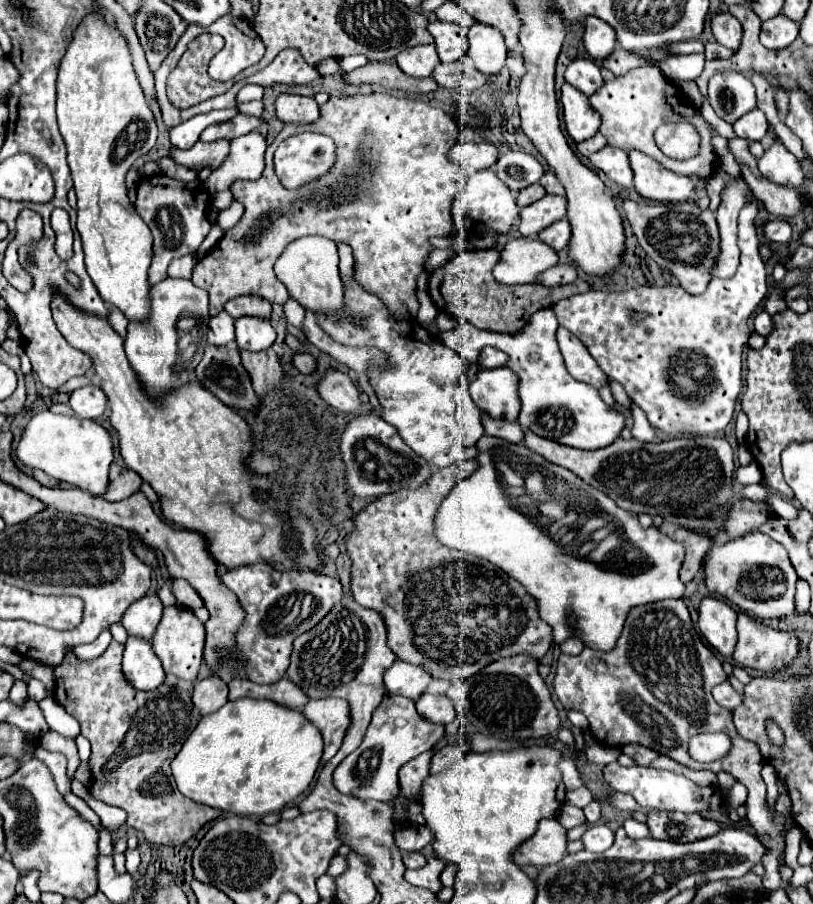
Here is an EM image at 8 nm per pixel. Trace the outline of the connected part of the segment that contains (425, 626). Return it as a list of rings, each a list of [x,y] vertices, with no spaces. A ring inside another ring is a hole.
[[[476,461],[452,463],[438,469],[430,481],[416,491],[404,489],[404,493],[374,499],[356,515],[354,529],[346,537],[348,557],[352,559],[352,595],[356,603],[382,615],[388,631],[388,645],[398,659],[418,667],[426,665],[422,669],[432,677],[448,681],[468,679],[492,661],[508,655],[528,653],[542,659],[552,645],[552,627],[540,619],[536,601],[528,597],[526,589],[516,579],[508,577],[500,567],[474,555],[448,549],[432,537],[432,517],[442,497],[450,493],[456,481],[470,477],[476,467]]]

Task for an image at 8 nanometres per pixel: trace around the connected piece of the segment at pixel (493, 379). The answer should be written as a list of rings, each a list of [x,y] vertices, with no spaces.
[[[480,369],[470,393],[474,403],[492,419],[516,421],[520,401],[516,399],[516,377],[510,369]]]

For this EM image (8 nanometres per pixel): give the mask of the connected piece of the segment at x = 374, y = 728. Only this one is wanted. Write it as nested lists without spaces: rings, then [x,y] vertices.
[[[386,695],[382,703],[374,709],[372,721],[364,733],[360,747],[350,753],[340,767],[334,771],[334,785],[340,793],[358,797],[362,801],[390,801],[400,793],[398,769],[416,755],[436,747],[444,737],[444,725],[436,725],[418,715],[414,701],[398,695]]]

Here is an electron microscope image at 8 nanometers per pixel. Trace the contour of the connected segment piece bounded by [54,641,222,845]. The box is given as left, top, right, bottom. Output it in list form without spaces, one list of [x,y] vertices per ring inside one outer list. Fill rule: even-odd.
[[[112,641],[108,649],[96,659],[88,661],[84,665],[58,665],[54,668],[55,676],[58,676],[56,687],[59,692],[54,693],[56,700],[72,717],[78,719],[82,727],[82,735],[92,743],[92,757],[90,757],[90,769],[92,769],[92,787],[90,793],[108,803],[124,809],[128,813],[128,825],[142,831],[146,837],[150,837],[150,843],[164,843],[164,845],[182,845],[192,835],[196,835],[204,823],[214,821],[222,815],[222,811],[204,807],[188,797],[184,797],[174,783],[170,763],[182,749],[188,735],[196,729],[198,713],[192,705],[192,693],[190,689],[176,685],[160,685],[154,691],[138,691],[134,689],[122,675],[122,645]]]

